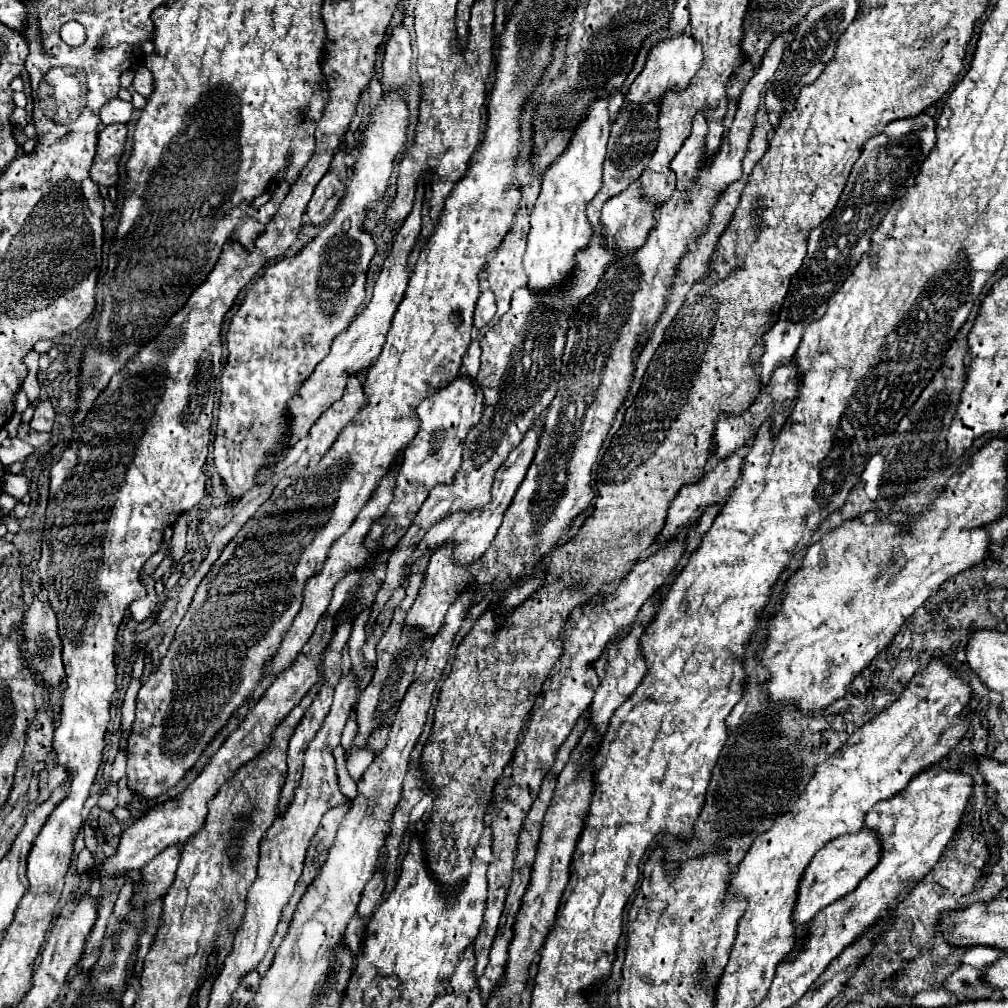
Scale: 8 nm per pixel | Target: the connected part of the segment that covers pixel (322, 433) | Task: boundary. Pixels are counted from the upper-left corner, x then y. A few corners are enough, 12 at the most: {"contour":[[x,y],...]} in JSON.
{"contour":[[348,378],[342,400],[310,429],[307,452],[324,456],[366,400]]}

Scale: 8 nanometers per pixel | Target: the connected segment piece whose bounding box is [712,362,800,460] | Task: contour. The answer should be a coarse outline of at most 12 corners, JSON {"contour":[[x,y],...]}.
{"contour":[[794,362],[776,368],[740,416],[720,414],[714,456],[748,446],[764,422],[776,436],[800,392]]}

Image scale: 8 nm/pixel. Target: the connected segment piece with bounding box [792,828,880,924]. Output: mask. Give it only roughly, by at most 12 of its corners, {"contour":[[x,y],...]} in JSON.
{"contour":[[866,828],[828,842],[808,864],[794,922],[810,922],[880,860]]}

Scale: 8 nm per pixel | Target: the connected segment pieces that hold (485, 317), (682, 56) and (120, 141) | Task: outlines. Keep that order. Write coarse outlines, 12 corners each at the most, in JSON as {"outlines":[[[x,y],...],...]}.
{"outlines":[[[486,288],[476,302],[474,326],[486,326],[496,314],[494,294]],[[688,34],[658,42],[626,94],[628,104],[660,102],[684,90],[702,66]],[[126,124],[100,130],[90,178],[106,188],[118,184]]]}

